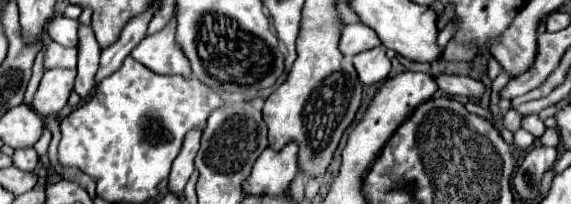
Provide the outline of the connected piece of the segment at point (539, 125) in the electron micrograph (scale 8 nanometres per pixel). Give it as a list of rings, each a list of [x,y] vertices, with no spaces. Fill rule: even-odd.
[[[526,114],[526,116],[522,116],[522,128],[528,130],[530,134],[534,134],[536,138],[540,138],[544,134],[544,130],[546,130],[546,126],[538,118],[538,114]]]

